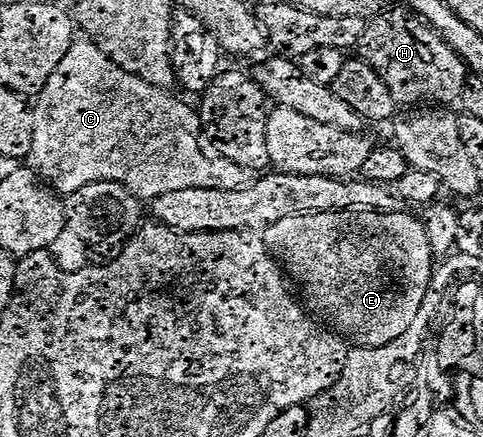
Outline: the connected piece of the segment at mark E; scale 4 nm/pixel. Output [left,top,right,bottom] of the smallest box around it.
[263,210,435,348]

